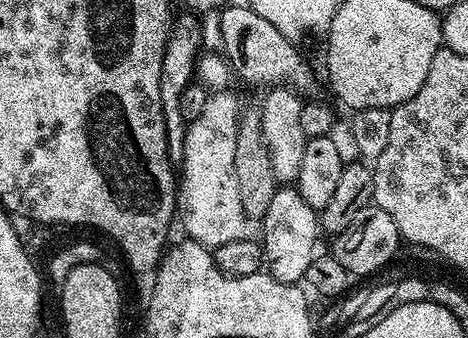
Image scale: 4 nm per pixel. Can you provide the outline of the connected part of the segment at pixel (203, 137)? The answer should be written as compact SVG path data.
M233 90L214 92L206 95L203 114L199 114L199 118L188 121L185 130L184 157L179 162L176 215L179 217L179 224L181 220L182 226L185 227L184 235L210 250L223 246L223 242L239 242L250 239L254 235L254 221L243 210L243 202L239 198L239 186L235 182L235 138L237 122L241 118L242 111L243 104L237 101Z

